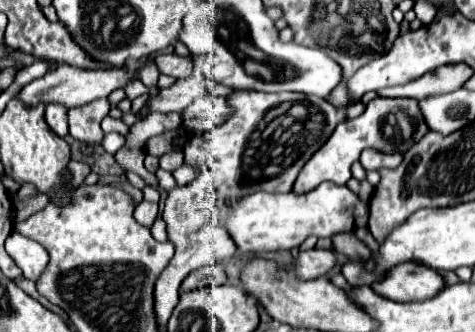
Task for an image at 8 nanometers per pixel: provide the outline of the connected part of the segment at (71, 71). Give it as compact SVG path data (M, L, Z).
M131 59L125 61L125 65L121 67L113 67L113 69L79 69L73 65L59 65L55 71L33 79L29 85L25 85L19 93L19 99L25 101L27 105L35 105L35 103L51 103L51 101L61 101L65 107L67 105L83 105L87 101L99 99L99 97L109 97L111 91L115 89L123 89L125 85L129 85L131 81L139 79L139 71L145 65L145 59Z

